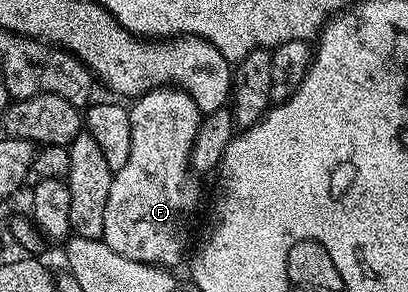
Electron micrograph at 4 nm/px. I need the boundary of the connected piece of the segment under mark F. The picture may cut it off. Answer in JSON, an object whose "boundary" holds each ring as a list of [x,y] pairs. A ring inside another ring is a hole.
{"boundary":[[[162,86],[136,99],[129,106],[129,115],[131,148],[127,164],[115,171],[111,180],[100,240],[127,260],[173,268],[189,246],[189,225],[201,202],[189,157],[203,111],[186,90]]]}

